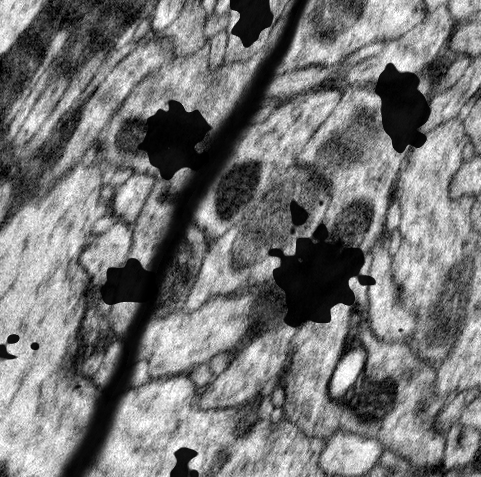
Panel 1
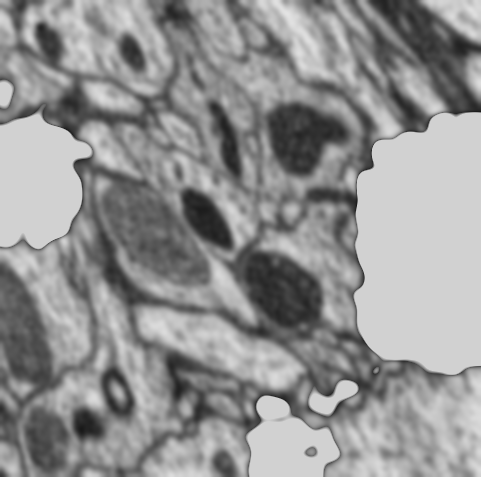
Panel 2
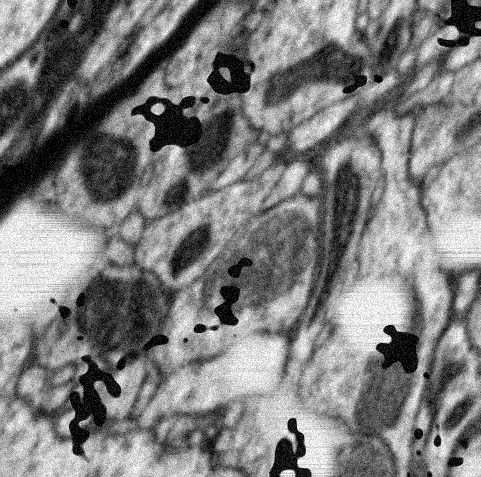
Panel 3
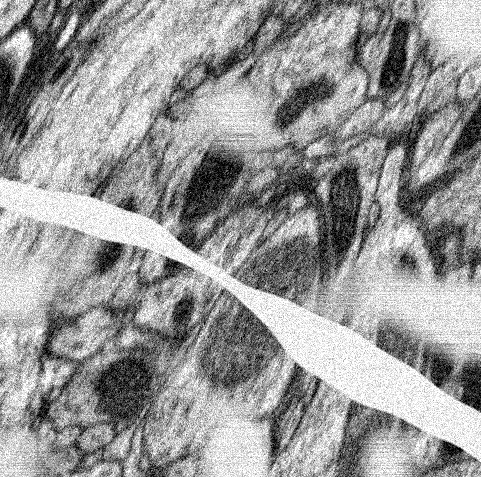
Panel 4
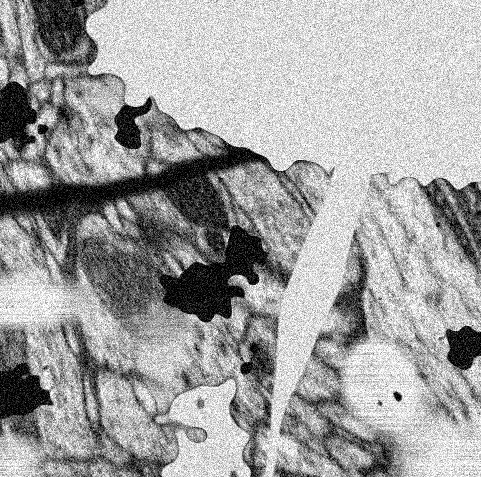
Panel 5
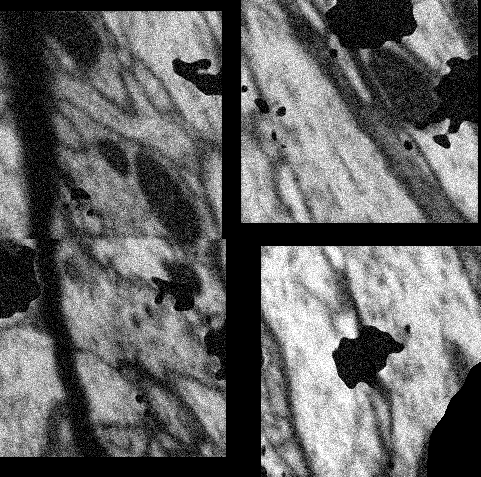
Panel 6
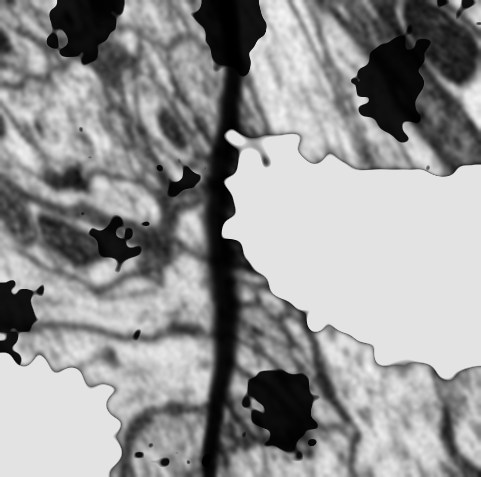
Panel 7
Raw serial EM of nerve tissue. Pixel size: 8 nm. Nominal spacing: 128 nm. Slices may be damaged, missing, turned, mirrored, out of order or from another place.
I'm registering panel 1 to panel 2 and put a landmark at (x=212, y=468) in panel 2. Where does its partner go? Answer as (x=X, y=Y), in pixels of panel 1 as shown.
(x=240, y=453)

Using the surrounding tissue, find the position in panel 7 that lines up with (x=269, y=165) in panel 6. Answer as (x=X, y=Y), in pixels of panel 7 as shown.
(x=320, y=126)

